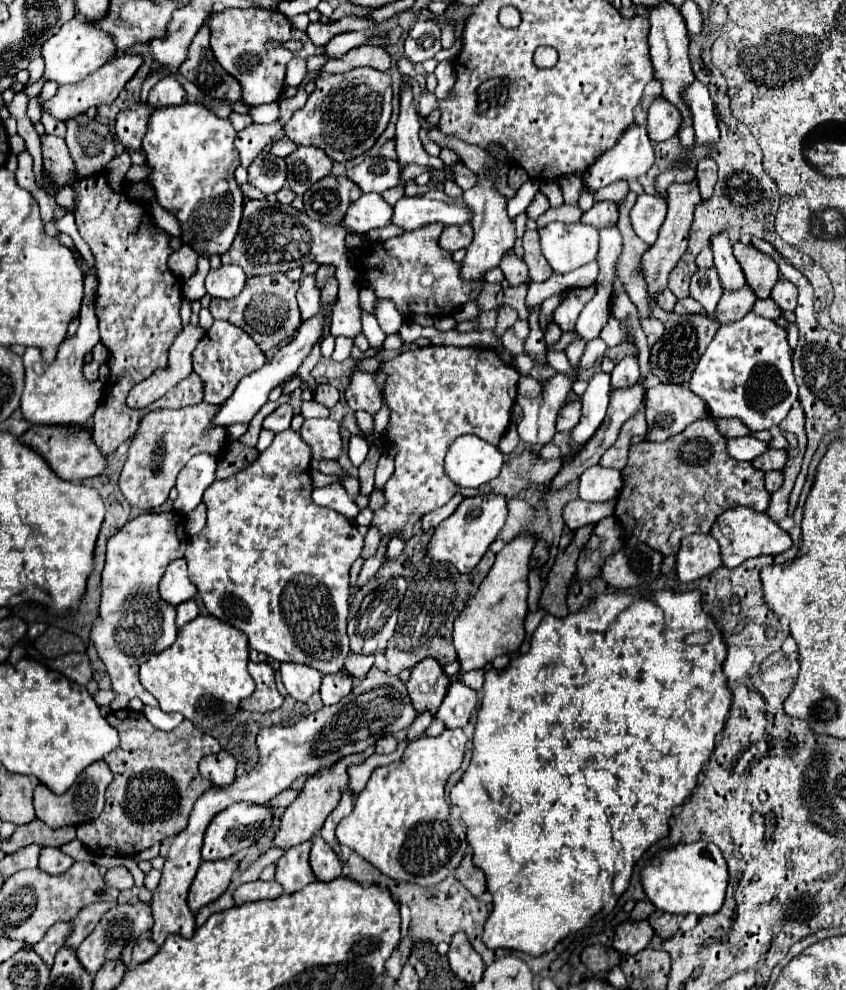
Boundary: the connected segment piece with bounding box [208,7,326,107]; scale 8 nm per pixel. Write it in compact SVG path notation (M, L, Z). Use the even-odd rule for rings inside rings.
M224 9L224 11L214 11L210 13L208 27L212 31L210 37L210 47L214 51L214 57L218 63L238 79L242 87L242 101L248 107L262 105L262 103L274 103L280 99L284 93L284 77L286 77L286 65L294 57L314 57L314 55L324 55L324 47L316 47L304 31L298 31L286 15L280 11L268 11L268 9ZM288 39L304 39L304 49L298 53L290 53L284 43ZM268 41L276 41L278 47L270 49Z

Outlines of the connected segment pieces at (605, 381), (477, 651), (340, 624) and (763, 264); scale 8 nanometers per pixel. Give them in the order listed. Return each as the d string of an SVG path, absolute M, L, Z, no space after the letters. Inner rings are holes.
M596 373L582 395L582 417L572 429L572 453L578 451L578 447L582 447L582 443L586 443L586 439L590 439L590 435L594 435L594 431L602 425L608 407L608 393L610 375Z
M522 533L514 537L504 549L496 555L496 561L482 581L478 593L470 599L464 607L462 615L454 623L454 647L458 653L460 671L450 677L450 683L456 683L460 675L482 669L488 661L498 655L512 653L524 641L524 617L528 613L526 597L528 597L528 569L530 569L530 555L538 535Z
M286 429L282 433L276 433L274 435L274 441L272 445L262 451L258 455L258 459L248 465L246 469L234 473L232 477L228 479L222 479L222 481L214 481L206 491L204 491L204 505L208 507L208 521L206 521L206 527L198 533L198 535L192 535L188 537L188 545L186 545L186 555L184 559L188 561L188 575L190 575L190 581L196 585L198 589L198 595L202 597L206 609L210 611L210 615L230 623L232 627L240 629L246 633L248 637L248 643L252 649L256 651L262 651L266 653L268 657L276 659L276 661L286 661L286 659L294 659L296 663L310 663L310 667L322 671L324 675L326 673L334 673L334 671L340 671L344 669L344 659L346 655L350 653L350 647L348 647L348 635L346 635L346 617L348 617L348 587L350 587L350 581L348 581L348 573L350 573L350 565L360 557L360 551L362 551L362 545L364 545L364 535L360 535L360 531L356 527L350 525L350 521L336 513L336 511L330 511L326 507L320 507L312 501L310 493L312 493L312 479L310 479L310 447L302 441L300 433L292 431L292 429Z
M742 241L734 243L734 255L738 263L742 265L742 271L746 275L746 283L752 287L756 297L766 299L770 297L770 289L778 281L778 265L772 257L758 251L754 245L746 245Z

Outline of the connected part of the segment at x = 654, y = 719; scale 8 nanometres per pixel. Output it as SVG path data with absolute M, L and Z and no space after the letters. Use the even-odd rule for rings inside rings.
M698 589L683 593L661 590L650 592L649 596L598 593L584 609L578 613L568 613L564 619L544 615L538 629L532 633L528 653L514 657L504 669L486 671L482 709L478 709L474 733L474 757L462 779L452 787L450 801L460 809L460 817L468 827L468 843L474 849L474 863L486 873L488 891L494 897L494 911L490 913L490 919L484 927L484 939L488 947L508 947L538 957L550 951L568 933L586 927L586 921L594 913L598 913L606 903L614 905L616 899L626 891L634 863L652 843L668 835L668 819L674 813L672 809L682 805L696 787L696 777L702 771L702 763L710 759L716 745L716 735L724 729L724 721L732 703L732 691L728 689L726 677L722 673L724 659L726 645L722 641L722 633L714 619L704 613L702 593ZM698 629L712 631L712 641L698 647L686 645L684 637Z

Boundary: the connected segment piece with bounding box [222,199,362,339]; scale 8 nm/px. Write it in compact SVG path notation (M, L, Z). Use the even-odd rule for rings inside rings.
M274 199L266 201L246 201L242 211L242 221L238 235L234 237L230 249L222 255L222 263L238 263L246 275L266 275L266 273L286 273L292 267L302 267L304 263L318 261L320 265L334 265L338 272L338 303L332 311L332 337L344 335L354 339L362 333L360 307L358 307L358 275L354 269L354 259L346 249L346 227L334 223L320 223L298 211L292 205L282 205Z

